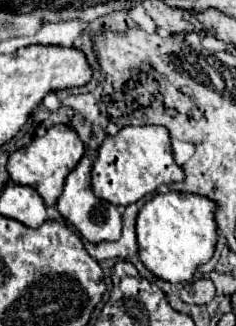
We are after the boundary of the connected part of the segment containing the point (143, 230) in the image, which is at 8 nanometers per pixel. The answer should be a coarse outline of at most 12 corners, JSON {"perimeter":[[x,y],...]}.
{"perimeter":[[159,193],[137,215],[139,259],[169,283],[213,257],[213,201]]}

